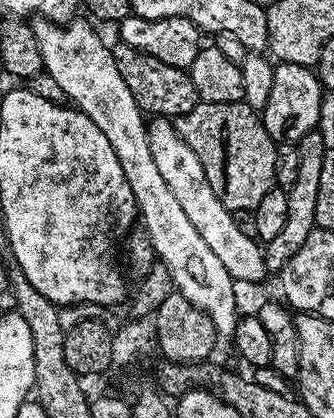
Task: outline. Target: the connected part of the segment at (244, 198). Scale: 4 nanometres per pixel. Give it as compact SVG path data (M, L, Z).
M243 100L236 103L208 103L199 101L188 115L177 118L176 128L179 135L196 151L196 159L200 159L200 167L204 167L204 175L208 183L212 183L212 191L230 210L254 210L256 203L268 195L268 191L275 188L274 172L276 171L276 142L270 138L268 131L264 131L261 116L253 107Z

